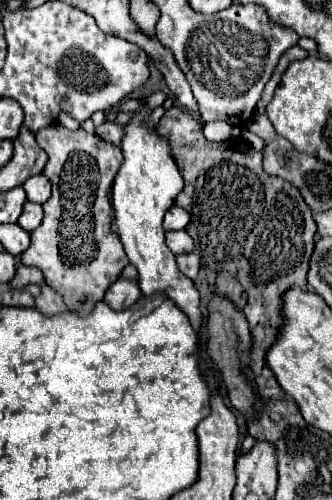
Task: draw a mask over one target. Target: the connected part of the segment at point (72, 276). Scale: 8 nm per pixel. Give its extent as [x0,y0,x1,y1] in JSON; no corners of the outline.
[21,123,129,313]

